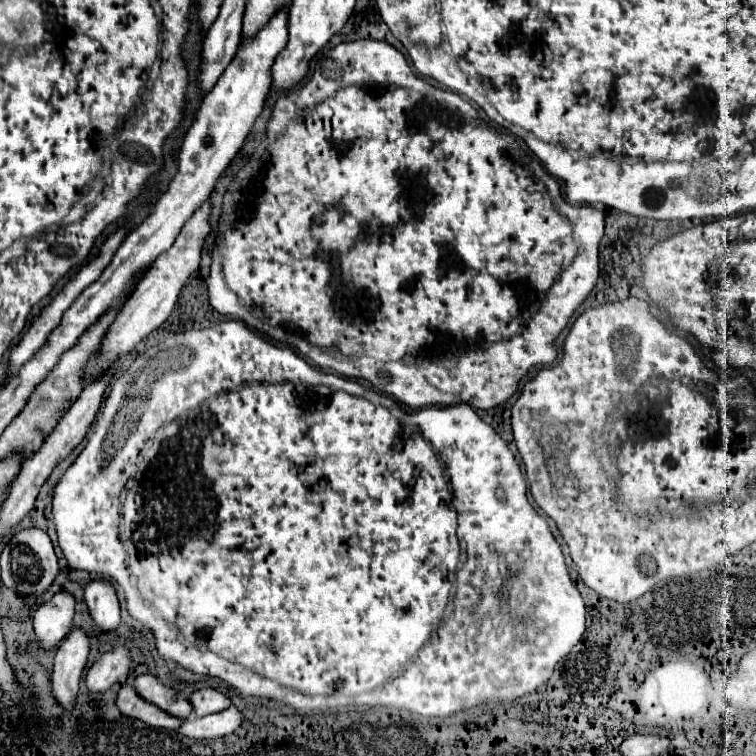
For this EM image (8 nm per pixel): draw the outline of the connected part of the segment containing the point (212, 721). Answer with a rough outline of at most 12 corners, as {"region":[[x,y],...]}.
{"region":[[230,705],[206,717],[190,715],[178,729],[188,737],[212,739],[236,731],[244,713]]}

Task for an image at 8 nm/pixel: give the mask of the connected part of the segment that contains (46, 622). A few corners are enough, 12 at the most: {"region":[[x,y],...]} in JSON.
{"region":[[60,591],[34,611],[40,647],[68,635],[74,595]]}

